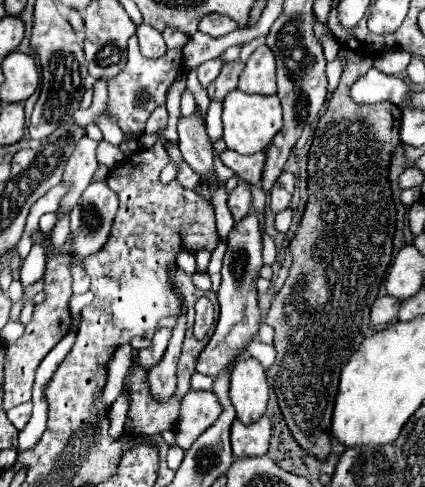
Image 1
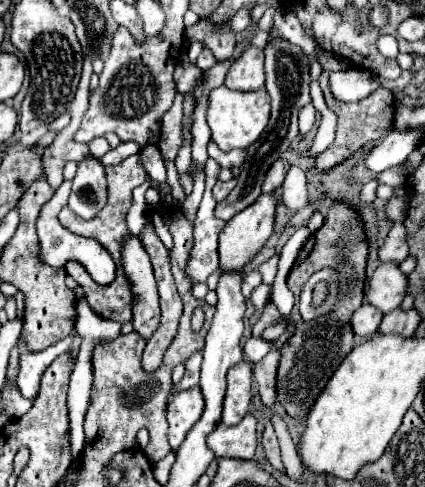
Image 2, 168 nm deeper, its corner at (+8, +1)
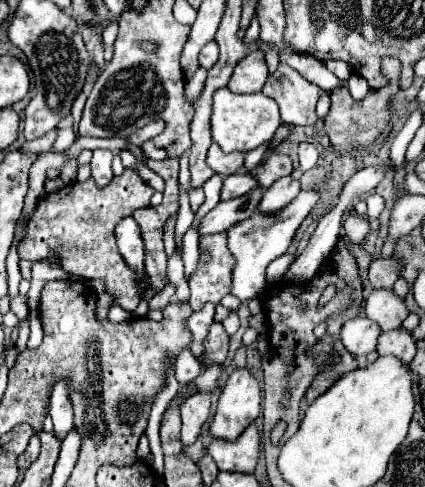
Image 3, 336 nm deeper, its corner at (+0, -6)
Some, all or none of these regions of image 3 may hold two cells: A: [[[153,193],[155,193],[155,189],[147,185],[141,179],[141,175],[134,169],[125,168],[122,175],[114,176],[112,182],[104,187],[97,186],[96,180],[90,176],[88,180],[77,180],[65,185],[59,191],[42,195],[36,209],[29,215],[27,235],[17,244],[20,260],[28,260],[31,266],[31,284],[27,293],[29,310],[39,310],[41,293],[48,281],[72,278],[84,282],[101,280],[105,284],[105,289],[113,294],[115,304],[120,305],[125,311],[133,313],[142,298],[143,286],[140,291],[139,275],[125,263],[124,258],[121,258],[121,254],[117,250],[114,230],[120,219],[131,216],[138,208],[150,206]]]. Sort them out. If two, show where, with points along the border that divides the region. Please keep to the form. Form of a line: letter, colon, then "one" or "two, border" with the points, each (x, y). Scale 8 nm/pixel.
A: two, border (30, 264), (53, 257), (71, 277)

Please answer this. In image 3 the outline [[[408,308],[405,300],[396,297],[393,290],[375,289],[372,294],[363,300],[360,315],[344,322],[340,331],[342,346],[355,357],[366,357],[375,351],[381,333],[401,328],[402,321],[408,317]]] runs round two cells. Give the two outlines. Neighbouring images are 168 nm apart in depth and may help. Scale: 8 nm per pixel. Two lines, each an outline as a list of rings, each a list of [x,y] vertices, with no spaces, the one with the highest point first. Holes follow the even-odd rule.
[[[375,289],[363,300],[360,315],[377,323],[381,333],[385,333],[401,328],[409,312],[405,300],[396,297],[393,290]]]
[[[359,315],[344,322],[340,331],[342,346],[355,357],[366,357],[375,351],[380,338],[380,327],[370,319]]]

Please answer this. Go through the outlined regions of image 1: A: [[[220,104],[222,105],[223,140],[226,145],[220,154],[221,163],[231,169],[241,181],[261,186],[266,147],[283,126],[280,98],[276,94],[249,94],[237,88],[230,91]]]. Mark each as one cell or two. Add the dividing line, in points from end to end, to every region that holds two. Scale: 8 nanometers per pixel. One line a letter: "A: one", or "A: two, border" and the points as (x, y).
A: two, border (226, 148), (242, 154), (250, 154), (259, 150), (264, 152)

